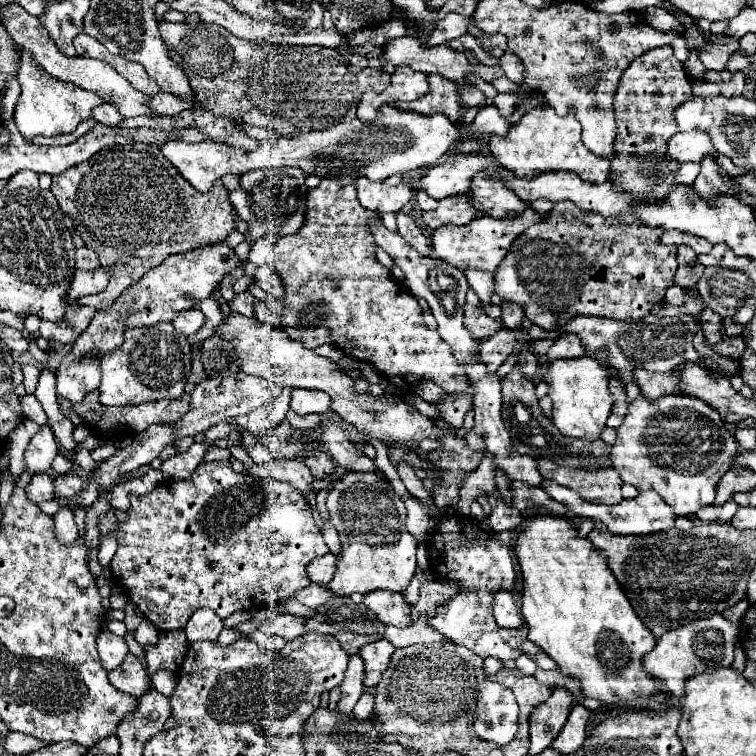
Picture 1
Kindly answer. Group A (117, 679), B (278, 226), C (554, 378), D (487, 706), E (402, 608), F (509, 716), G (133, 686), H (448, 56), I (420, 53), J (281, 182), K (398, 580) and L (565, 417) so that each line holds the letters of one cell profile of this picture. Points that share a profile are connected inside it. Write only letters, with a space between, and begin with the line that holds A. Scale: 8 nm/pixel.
A G
B J
C L
D F
E
H I
K

